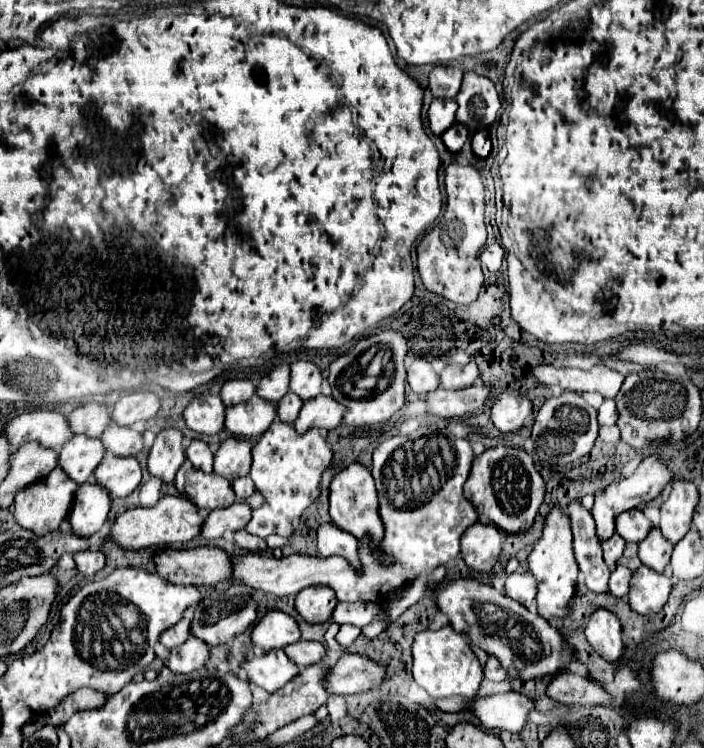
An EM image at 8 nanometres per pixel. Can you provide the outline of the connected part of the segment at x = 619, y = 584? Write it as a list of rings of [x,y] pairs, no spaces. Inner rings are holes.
[[[617,566],[617,570],[611,572],[609,578],[609,592],[613,596],[625,596],[629,592],[629,582],[631,582],[631,570],[627,566]]]

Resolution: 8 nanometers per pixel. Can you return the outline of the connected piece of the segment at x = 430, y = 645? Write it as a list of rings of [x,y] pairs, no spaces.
[[[443,626],[439,630],[427,628],[415,636],[413,640],[413,678],[433,698],[447,698],[455,694],[473,696],[479,690],[483,672],[481,672],[479,660],[473,654],[465,634],[455,632],[451,626]]]

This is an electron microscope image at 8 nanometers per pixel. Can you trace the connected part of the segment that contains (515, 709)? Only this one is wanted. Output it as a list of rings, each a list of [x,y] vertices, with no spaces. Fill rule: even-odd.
[[[505,692],[481,698],[473,704],[475,716],[485,728],[521,732],[527,724],[529,712],[535,708],[535,702],[519,692]]]

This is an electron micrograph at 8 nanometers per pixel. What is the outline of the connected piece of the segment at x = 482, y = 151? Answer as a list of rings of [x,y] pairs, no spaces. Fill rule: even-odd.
[[[487,128],[477,130],[477,132],[471,136],[471,146],[473,146],[473,152],[475,152],[479,158],[487,158],[487,156],[489,156],[489,150],[491,150],[489,130],[487,130]]]

